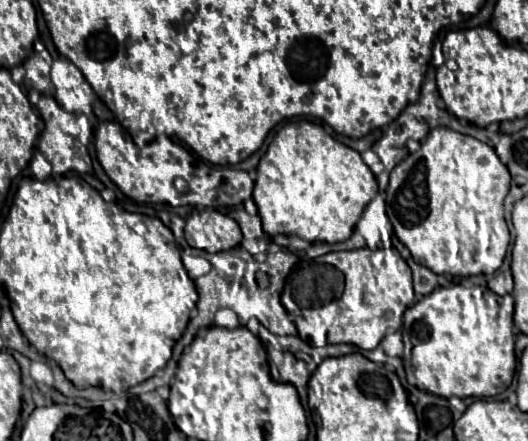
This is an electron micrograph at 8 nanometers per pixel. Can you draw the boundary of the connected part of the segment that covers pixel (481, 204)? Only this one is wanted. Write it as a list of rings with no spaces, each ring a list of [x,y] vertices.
[[[434,127],[422,141],[422,147],[392,169],[386,189],[386,215],[396,237],[410,249],[412,259],[430,271],[454,277],[492,275],[502,265],[510,244],[503,206],[508,191],[510,173],[492,147],[448,127]]]

